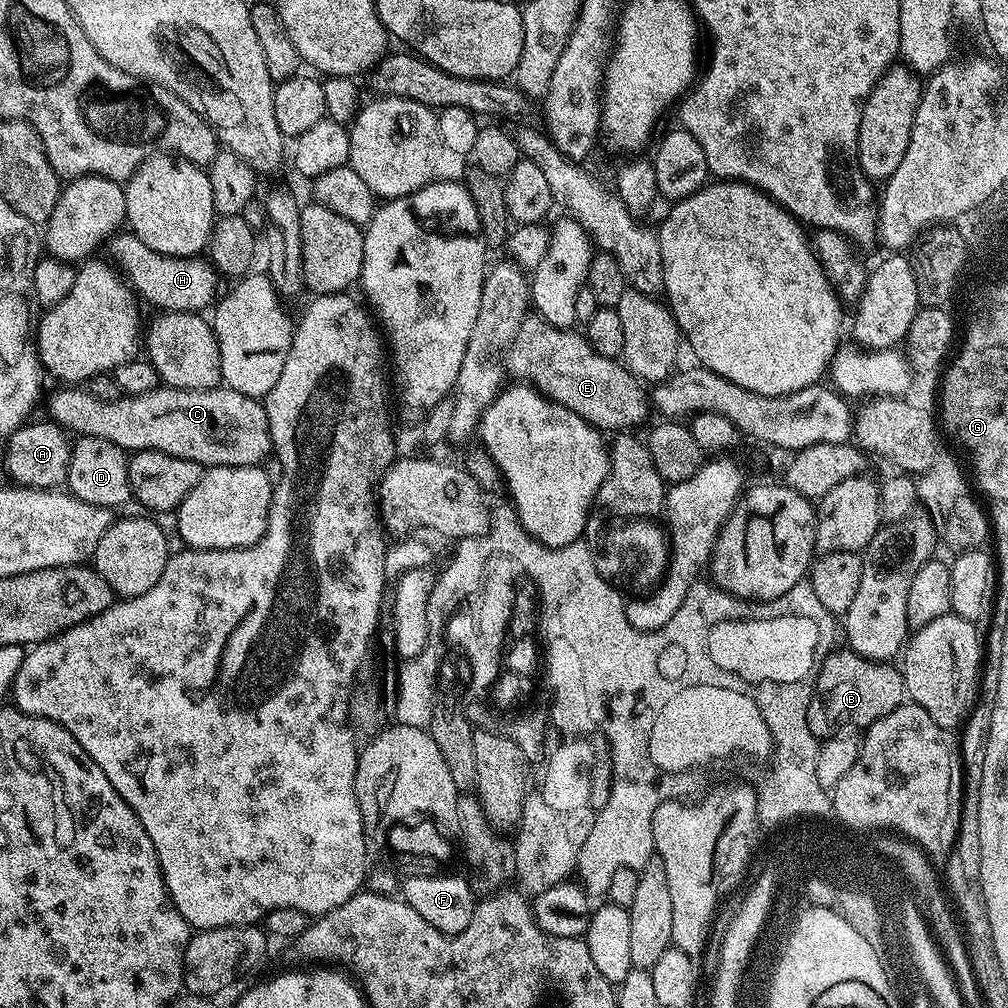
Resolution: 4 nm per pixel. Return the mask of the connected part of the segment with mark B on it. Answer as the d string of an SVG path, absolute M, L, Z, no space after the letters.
M833 650L824 657L824 663L820 665L820 675L816 677L814 689L815 700L806 714L806 722L810 722L810 734L823 742L835 732L845 730L863 730L869 728L878 718L890 714L899 704L905 703L904 674L895 663L867 660L851 650Z

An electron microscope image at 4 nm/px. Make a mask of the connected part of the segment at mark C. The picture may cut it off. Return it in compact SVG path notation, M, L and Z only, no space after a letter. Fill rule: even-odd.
M64 386L61 392L56 392L52 396L52 401L48 404L48 412L47 415L51 417L55 423L59 424L61 428L67 430L69 433L75 434L77 437L82 436L93 436L94 438L106 438L106 442L114 442L119 448L124 449L125 452L131 454L133 452L145 452L146 449L150 450L158 450L162 454L170 454L174 458L186 458L190 462L198 462L199 464L203 464L205 469L209 468L221 468L222 466L260 466L263 465L265 462L264 459L269 459L270 456L270 441L268 439L268 419L266 418L266 410L264 409L263 403L257 397L254 396L247 396L246 394L238 394L238 390L234 390L233 388L227 386L221 386L218 388L207 388L206 390L182 390L181 388L169 388L167 386L161 386L159 388L155 388L154 390L150 390L150 394L138 394L137 396L125 396L121 394L115 401L100 401L98 398L94 397L85 390L83 387L80 386Z

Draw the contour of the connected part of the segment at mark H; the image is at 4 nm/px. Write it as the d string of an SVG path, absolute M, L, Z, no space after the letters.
M117 234L110 241L111 259L115 267L126 277L129 285L145 301L164 312L203 313L203 308L211 309L217 299L216 280L218 272L207 259L195 256L167 256L150 250L146 242L131 234Z

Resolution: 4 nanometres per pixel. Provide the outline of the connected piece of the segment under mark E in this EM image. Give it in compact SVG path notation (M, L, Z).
M535 314L521 321L502 359L504 371L516 379L513 381L531 386L553 404L561 404L587 424L599 428L601 433L624 434L636 430L632 428L638 427L650 413L650 396L645 385L620 360L598 354L587 335L579 336L572 328L547 324Z

